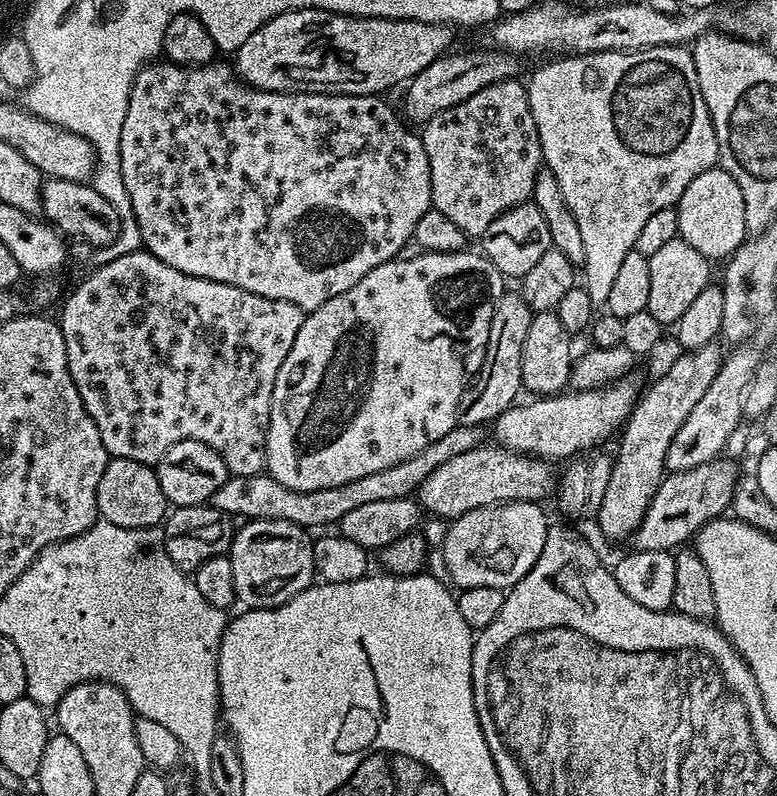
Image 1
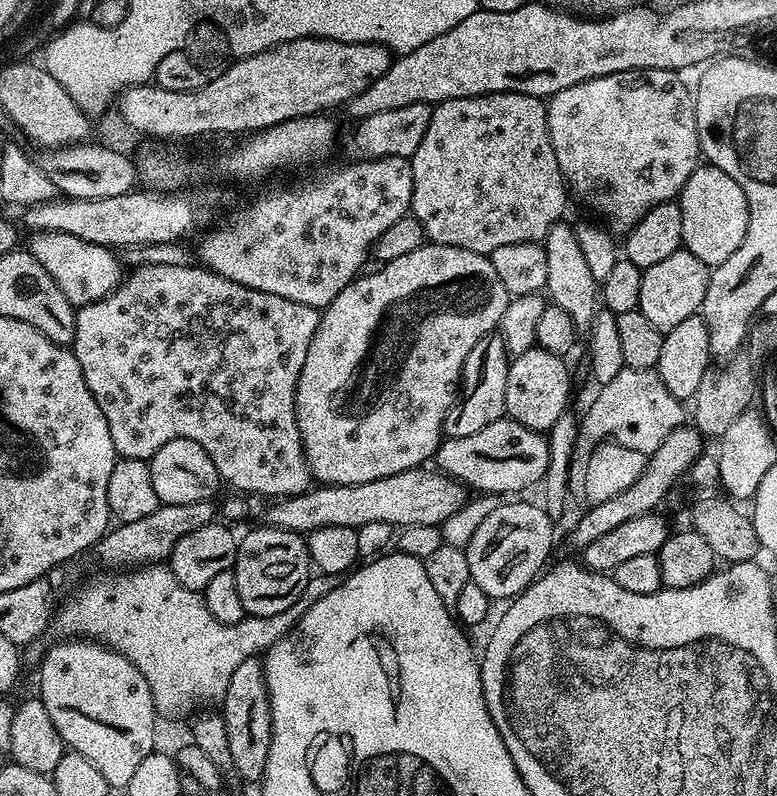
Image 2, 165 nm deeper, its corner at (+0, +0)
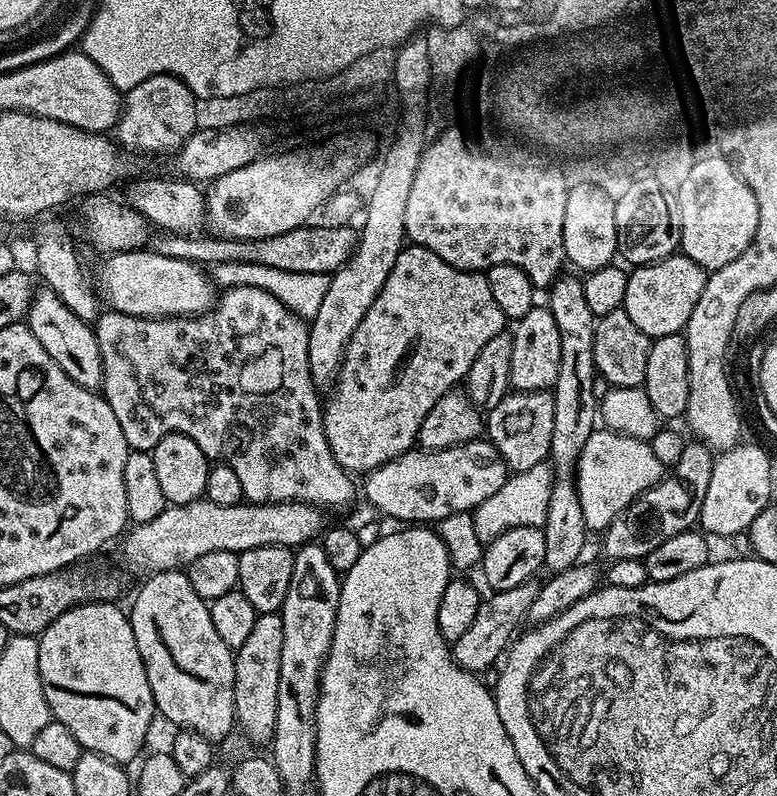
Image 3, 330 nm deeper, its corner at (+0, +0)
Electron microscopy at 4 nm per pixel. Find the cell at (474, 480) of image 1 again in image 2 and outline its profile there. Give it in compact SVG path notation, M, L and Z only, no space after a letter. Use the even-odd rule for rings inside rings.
M421 466L402 474L390 474L390 478L378 478L378 482L316 486L301 496L277 499L273 503L276 505L268 512L267 523L274 528L301 534L313 532L322 526L350 526L358 529L368 522L388 522L400 530L414 526L434 527L443 524L464 503L466 489L459 480L431 467Z

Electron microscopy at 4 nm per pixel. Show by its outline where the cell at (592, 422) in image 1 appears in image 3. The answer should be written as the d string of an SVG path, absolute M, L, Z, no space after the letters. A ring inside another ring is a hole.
M477 438L465 444L433 452L427 450L403 452L396 460L378 466L363 477L362 496L364 492L363 499L371 504L381 517L389 516L392 520L404 520L400 522L439 522L455 512L471 513L472 509L486 502L490 494L495 494L507 482L509 475L506 462L498 454L492 441L487 438Z

